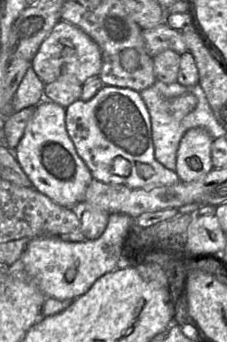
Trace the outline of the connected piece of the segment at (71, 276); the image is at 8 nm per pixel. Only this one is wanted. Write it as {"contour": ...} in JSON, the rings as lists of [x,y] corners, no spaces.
{"contour":[[[110,214],[103,234],[95,240],[67,242],[56,237],[35,238],[21,256],[21,267],[46,297],[75,300],[85,294],[98,278],[124,265],[120,259],[120,245],[133,221],[127,214]]]}

